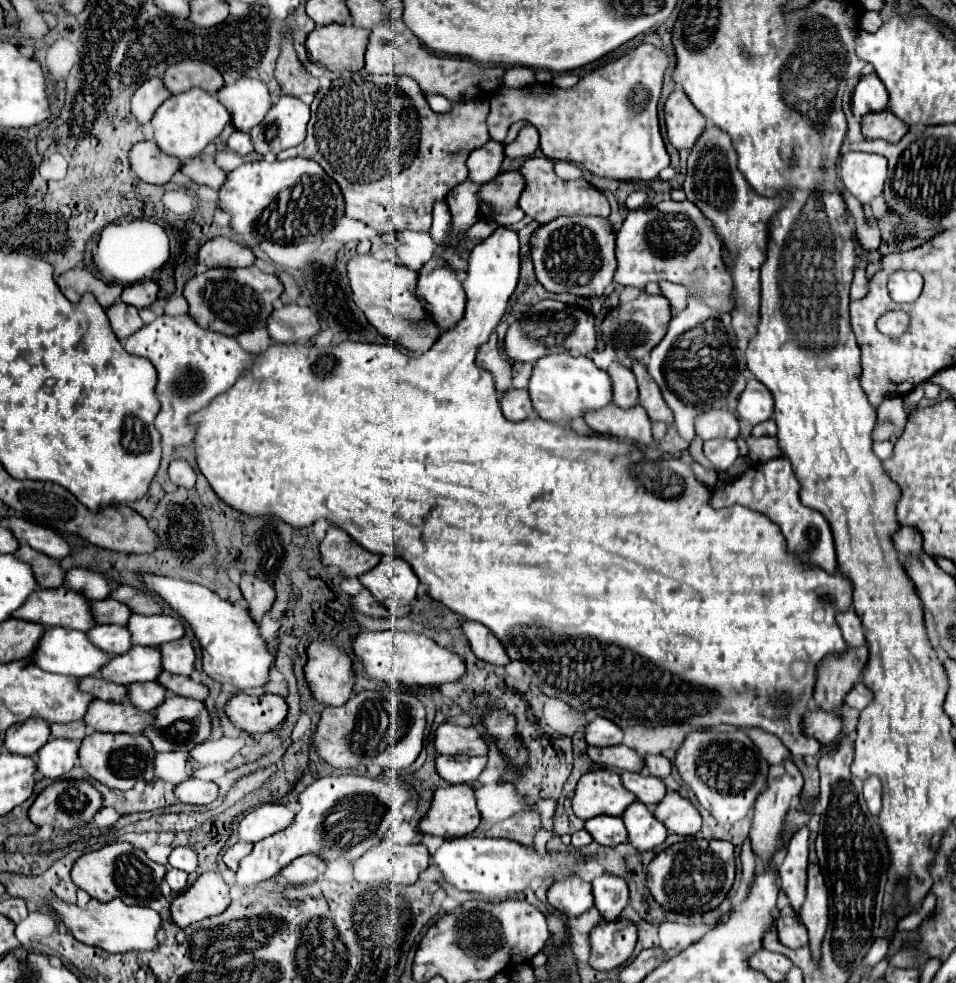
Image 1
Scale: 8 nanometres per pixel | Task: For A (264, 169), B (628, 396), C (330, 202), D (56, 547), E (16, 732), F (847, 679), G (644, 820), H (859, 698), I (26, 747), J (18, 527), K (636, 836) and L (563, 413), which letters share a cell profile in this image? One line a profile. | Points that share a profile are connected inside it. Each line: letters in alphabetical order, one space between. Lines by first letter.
A C
B
D J
E I
F
G K
H
L

